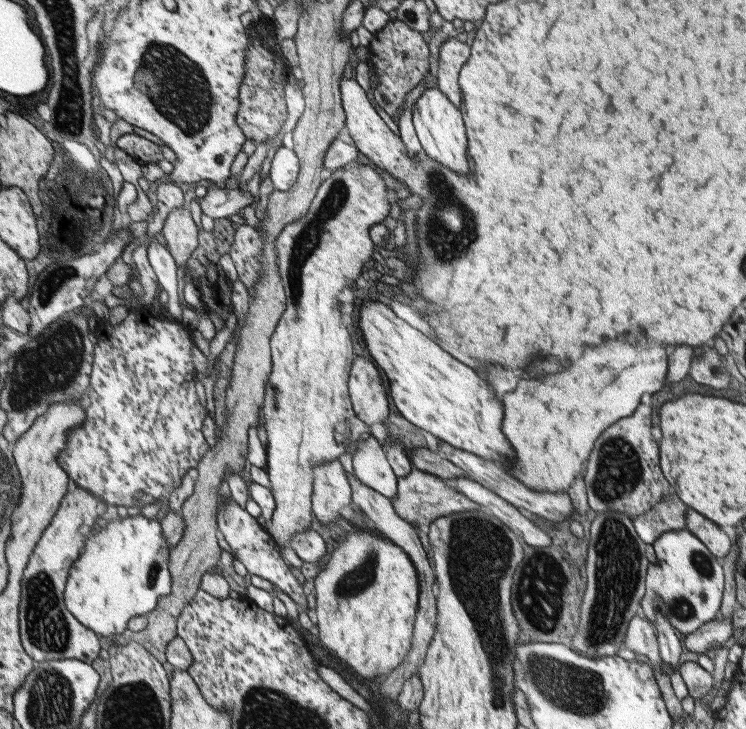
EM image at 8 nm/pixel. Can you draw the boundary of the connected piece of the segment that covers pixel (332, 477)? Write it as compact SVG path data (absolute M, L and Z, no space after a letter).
M337 460L316 465L313 470L313 516L328 525L342 518L340 510L352 505L352 490L344 468Z

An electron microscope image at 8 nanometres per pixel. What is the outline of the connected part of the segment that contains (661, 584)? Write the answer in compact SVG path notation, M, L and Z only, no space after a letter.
M687 529L666 532L658 537L657 542L653 544L656 564L650 564L645 578L646 596L642 601L644 614L652 622L657 619L657 612L663 614L671 625L680 630L682 634L692 634L697 632L703 624L718 617L722 603L722 593L724 593L725 576L724 569L720 559L715 557L709 547L705 545L693 532Z

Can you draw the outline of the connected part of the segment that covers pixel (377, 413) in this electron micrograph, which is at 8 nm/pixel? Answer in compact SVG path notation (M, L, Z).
M359 355L353 360L348 386L354 412L362 422L370 426L376 422L387 423L388 396L382 386L380 370L376 370L370 360Z

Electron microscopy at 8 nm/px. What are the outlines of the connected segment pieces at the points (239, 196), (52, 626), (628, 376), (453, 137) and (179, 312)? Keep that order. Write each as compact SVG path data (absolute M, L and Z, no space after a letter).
M217 185L210 188L210 194L198 198L203 212L213 219L230 218L241 214L242 208L246 206L255 206L257 198L252 192L246 192L242 189L220 188Z
M73 484L52 525L46 530L26 569L21 605L22 638L26 650L38 662L77 658L94 664L102 652L102 638L80 622L66 600L73 566L81 560L87 542L95 534L98 520L108 512L108 503L90 491Z
M644 332L638 336L626 334L626 340L590 346L584 358L572 362L566 372L548 374L540 380L520 380L514 392L504 395L504 434L516 450L516 462L508 466L510 476L534 491L568 492L568 484L582 472L580 468L586 464L598 436L621 418L633 416L644 394L654 394L664 386L666 348L660 344L644 348L642 344L648 342Z
M426 88L412 107L412 122L416 134L422 145L422 150L434 160L441 162L450 170L466 174L468 160L466 160L466 146L468 139L464 130L464 120L461 110L439 88Z
M153 239L148 249L150 262L157 274L160 287L169 293L170 302L168 310L172 318L180 320L184 318L184 300L180 296L180 278L178 278L178 267L176 257L172 251L164 244L162 239Z

